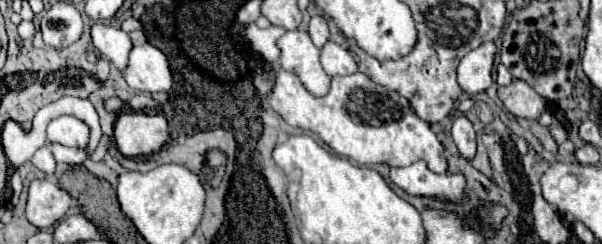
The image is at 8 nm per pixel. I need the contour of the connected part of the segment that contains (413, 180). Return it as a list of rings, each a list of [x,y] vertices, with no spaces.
[[[423,161],[409,167],[391,167],[391,181],[409,195],[437,197],[445,201],[463,201],[465,177],[461,173],[437,175]]]

